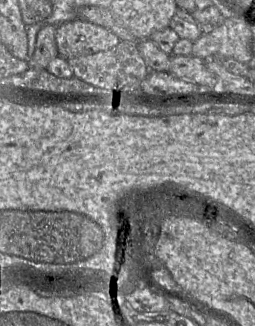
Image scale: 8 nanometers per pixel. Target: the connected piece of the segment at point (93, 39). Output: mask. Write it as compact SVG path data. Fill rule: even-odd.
M80 18L59 25L56 31L58 52L65 59L107 51L120 41L109 29Z

